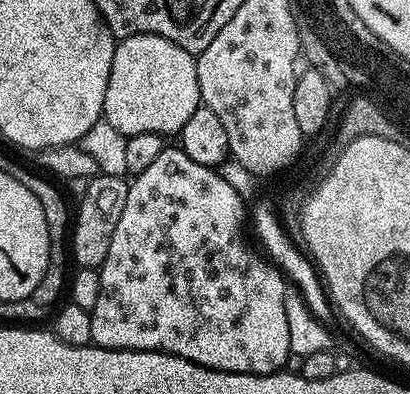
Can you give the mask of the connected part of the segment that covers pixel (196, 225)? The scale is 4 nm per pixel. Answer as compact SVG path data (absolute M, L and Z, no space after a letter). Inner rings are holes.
M166 146L147 166L147 170L136 173L132 177L127 202L123 205L123 215L115 226L115 235L111 237L111 250L107 250L107 258L99 269L101 285L99 286L99 302L91 309L91 338L99 348L115 350L147 350L148 352L166 352L179 358L187 358L199 366L214 368L220 372L246 372L247 374L271 374L280 372L291 360L289 339L287 338L287 306L285 305L286 277L281 268L270 262L264 255L252 252L245 245L247 234L247 204L244 204L242 193L237 191L231 182L223 182L216 168L199 166L180 146Z

